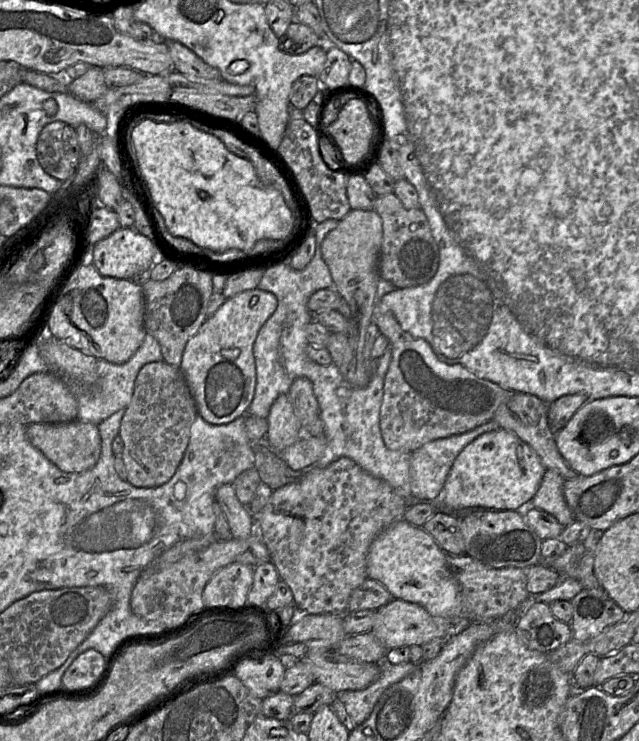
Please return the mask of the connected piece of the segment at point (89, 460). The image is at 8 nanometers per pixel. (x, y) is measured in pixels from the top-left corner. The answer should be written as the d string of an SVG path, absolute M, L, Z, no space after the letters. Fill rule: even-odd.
M78 420L67 423L34 423L26 426L29 442L61 471L78 473L93 468L101 455L101 437L98 426Z

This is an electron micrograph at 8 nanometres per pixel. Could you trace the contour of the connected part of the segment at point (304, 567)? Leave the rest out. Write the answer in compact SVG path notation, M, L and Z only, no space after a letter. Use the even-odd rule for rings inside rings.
M341 457L324 468L311 467L305 470L304 475L297 481L282 486L272 492L269 501L262 511L253 517L255 530L268 549L270 561L275 565L279 577L286 582L293 593L293 604L301 614L344 614L347 611L348 601L352 592L360 586L367 575L367 558L369 548L374 539L393 523L402 520L407 504L401 492L393 488L386 481L377 478L362 469L348 457Z

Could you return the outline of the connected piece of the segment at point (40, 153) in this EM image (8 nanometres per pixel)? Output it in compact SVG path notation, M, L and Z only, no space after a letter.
M62 121L47 124L36 149L39 164L48 175L61 182L74 176L81 158L75 128Z

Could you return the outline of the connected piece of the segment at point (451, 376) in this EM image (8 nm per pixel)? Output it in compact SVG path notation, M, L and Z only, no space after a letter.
M379 299L373 321L388 339L391 352L379 418L386 447L412 453L430 441L468 432L492 420L498 407L515 392L476 376L460 364L441 361L429 343L404 330Z

